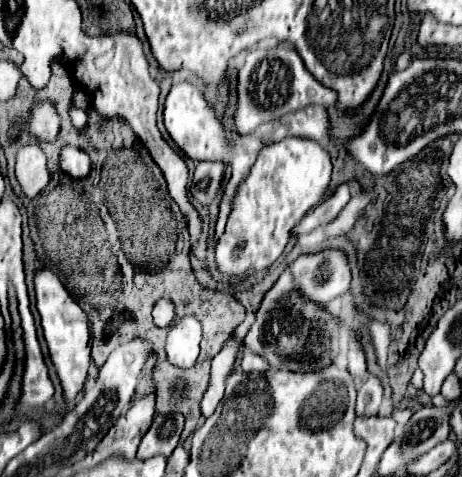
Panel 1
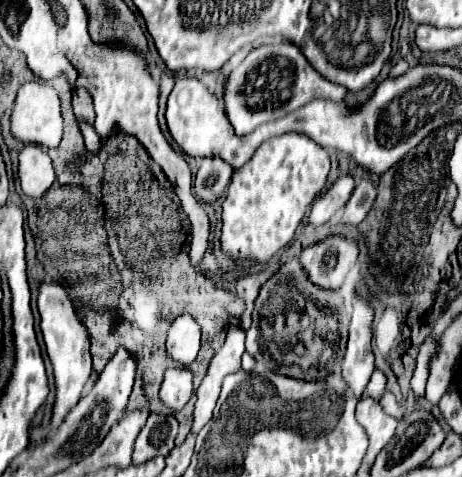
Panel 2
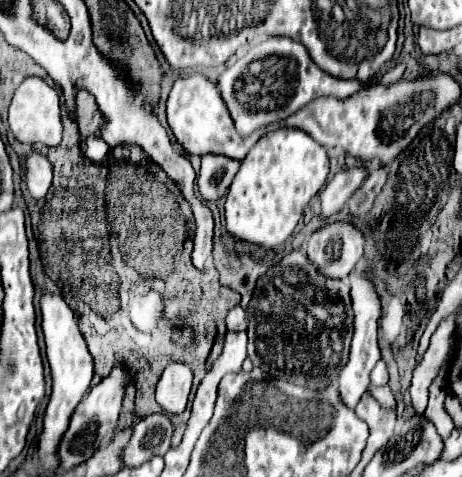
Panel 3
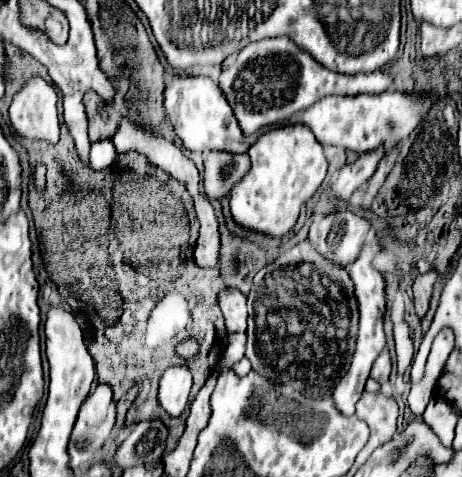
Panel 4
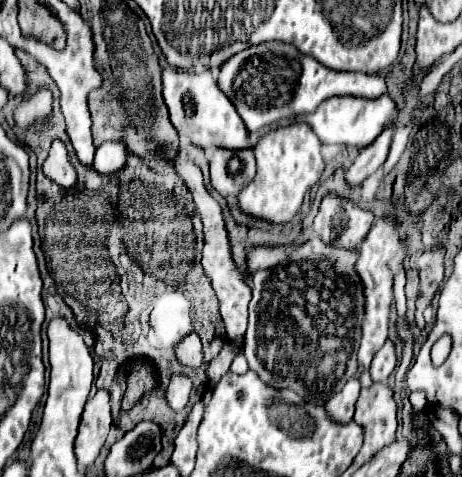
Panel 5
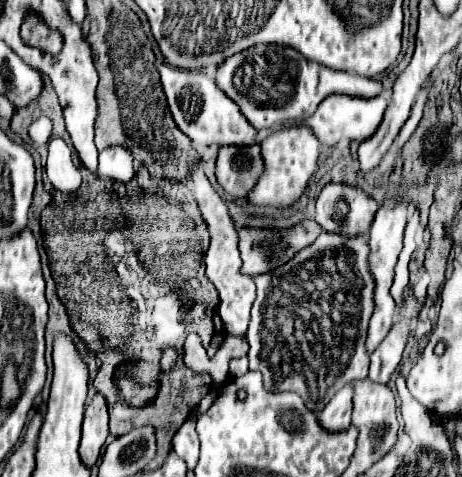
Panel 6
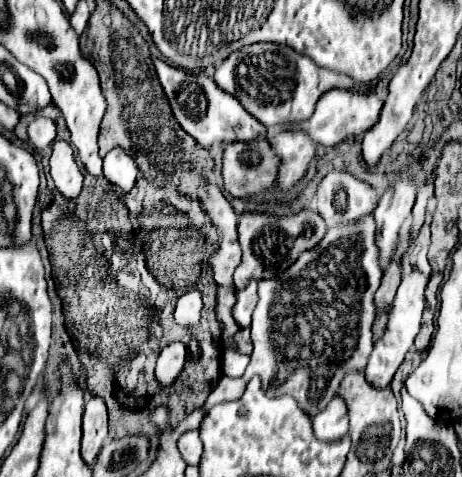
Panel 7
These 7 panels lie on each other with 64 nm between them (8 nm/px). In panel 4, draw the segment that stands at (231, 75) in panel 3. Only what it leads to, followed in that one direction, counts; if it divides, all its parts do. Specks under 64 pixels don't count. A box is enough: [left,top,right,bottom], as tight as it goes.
[220,38,392,134]

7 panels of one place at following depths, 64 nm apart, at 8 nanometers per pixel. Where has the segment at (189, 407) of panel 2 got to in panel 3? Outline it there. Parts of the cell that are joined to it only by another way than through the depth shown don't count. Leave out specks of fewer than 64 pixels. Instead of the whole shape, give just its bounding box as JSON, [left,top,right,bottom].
[170,408,190,448]

